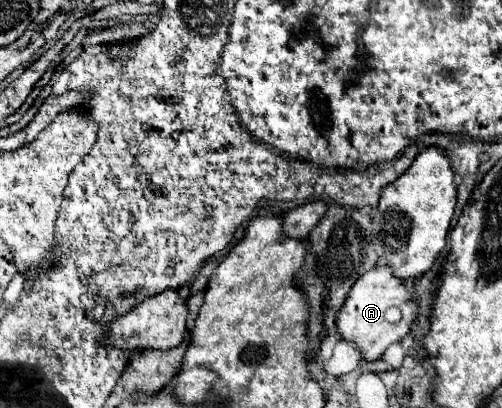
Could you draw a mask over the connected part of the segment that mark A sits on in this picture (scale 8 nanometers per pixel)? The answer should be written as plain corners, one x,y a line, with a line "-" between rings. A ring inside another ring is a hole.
376,266
360,276
360,280
356,280
342,310
336,316
336,324
340,336
354,342
366,360
376,360
392,342
400,342
410,332
416,316
418,300
412,300
412,294
408,294
404,280
392,276
392,268

